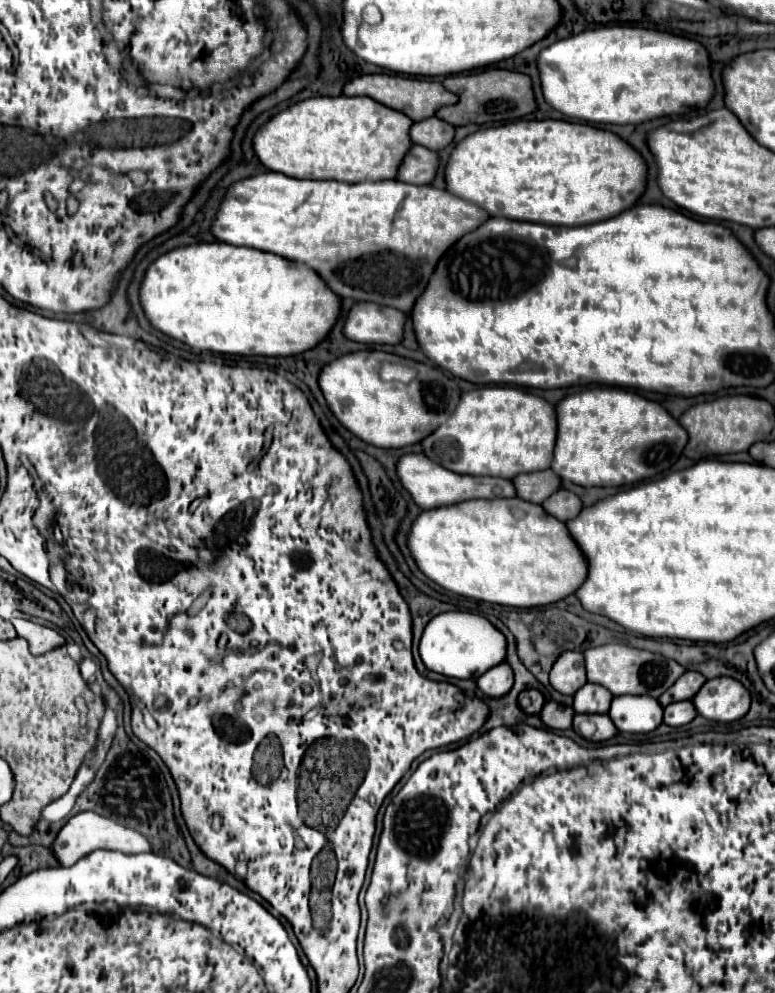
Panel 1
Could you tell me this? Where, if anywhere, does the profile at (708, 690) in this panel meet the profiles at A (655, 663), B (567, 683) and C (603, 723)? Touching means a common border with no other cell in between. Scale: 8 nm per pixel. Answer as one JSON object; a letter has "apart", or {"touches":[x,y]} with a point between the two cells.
{"A":"apart","B":"apart","C":"apart"}

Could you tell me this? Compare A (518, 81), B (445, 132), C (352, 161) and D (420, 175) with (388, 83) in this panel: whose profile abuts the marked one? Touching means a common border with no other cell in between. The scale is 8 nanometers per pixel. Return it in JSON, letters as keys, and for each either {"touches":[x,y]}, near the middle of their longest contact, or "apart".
{"A":{"touches":[450,104]},"B":{"touches":[424,119]},"C":{"touches":[383,104]},"D":"apart"}

